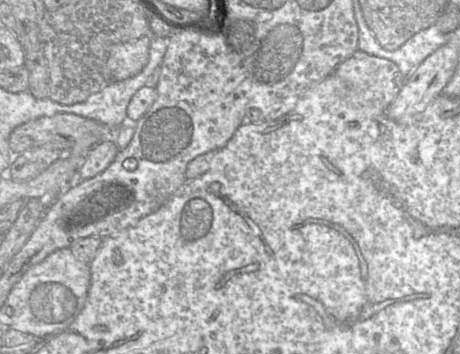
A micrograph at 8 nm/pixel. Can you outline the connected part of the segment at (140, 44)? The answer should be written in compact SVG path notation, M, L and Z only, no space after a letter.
M151 35L110 47L107 59L110 80L120 81L139 73L149 59Z

